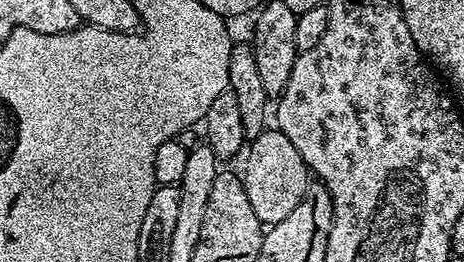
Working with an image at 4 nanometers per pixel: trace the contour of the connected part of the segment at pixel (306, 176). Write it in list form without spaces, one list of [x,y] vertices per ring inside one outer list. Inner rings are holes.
[[[264,129],[249,144],[245,159],[246,175],[241,176],[241,181],[246,187],[248,201],[252,204],[252,213],[256,213],[263,225],[284,221],[284,217],[288,217],[288,213],[292,213],[292,209],[300,205],[312,179],[311,172],[300,157],[296,145],[292,145],[292,141],[288,141],[288,137],[284,137],[282,131]]]

